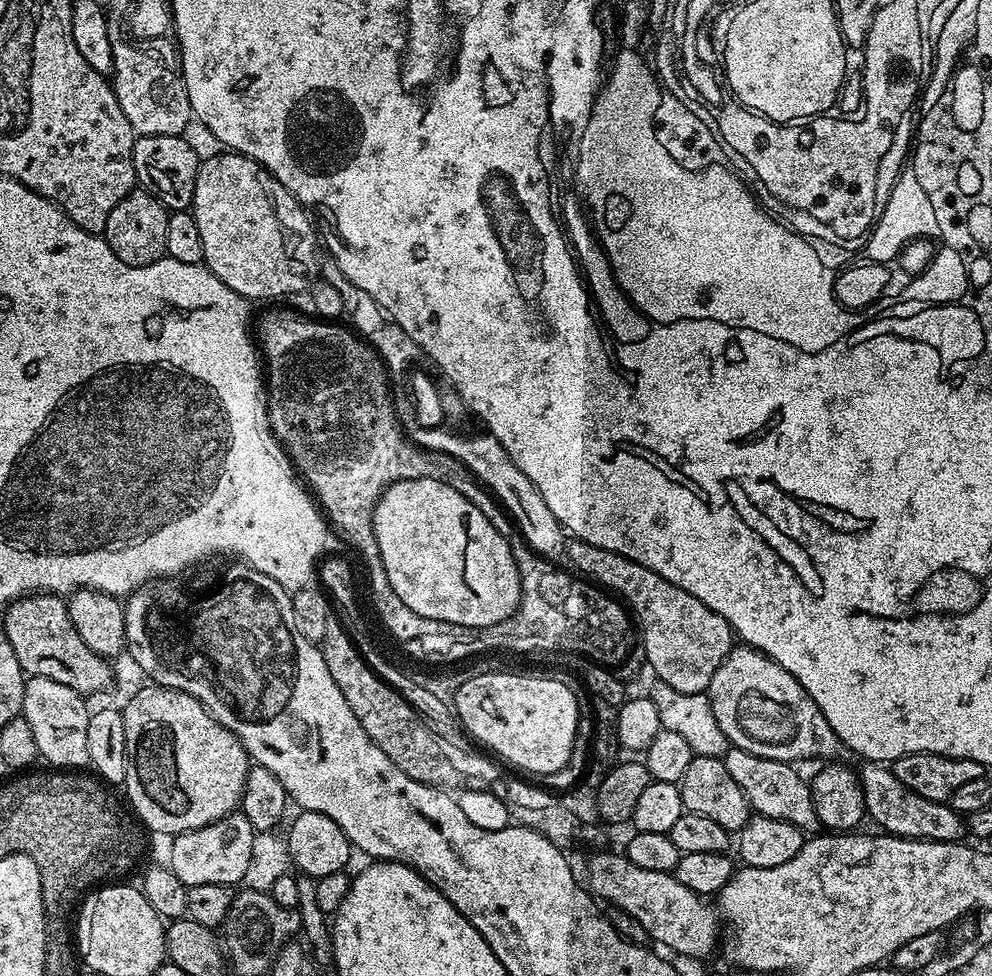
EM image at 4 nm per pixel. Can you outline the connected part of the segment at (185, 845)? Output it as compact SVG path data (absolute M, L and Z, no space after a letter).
M237 810L210 826L171 837L172 853L166 860L187 889L207 884L236 886L244 879L257 835L243 811Z

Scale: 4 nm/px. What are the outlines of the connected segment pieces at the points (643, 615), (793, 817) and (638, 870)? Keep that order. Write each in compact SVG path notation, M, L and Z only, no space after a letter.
M572 538L566 544L567 556L569 562L573 564L571 567L581 577L611 590L630 609L631 615L638 625L638 636L640 632L641 641L639 640L639 643L644 650L644 659L656 671L656 679L659 683L686 694L707 693L715 671L722 666L728 652L734 647L734 633L726 622L726 618L722 618L717 612L710 610L710 606L698 602L698 598L694 598L694 594L686 594L686 590L674 586L674 582L666 582L666 578L662 578L662 574L654 574L654 570L650 570L622 554L602 550L602 546L590 546L586 542Z
M733 746L729 747L728 753L722 759L730 778L734 778L738 786L742 786L742 794L746 794L749 809L755 815L782 818L798 826L806 834L815 833L821 827L818 814L814 810L814 798L809 781L803 780L795 772L796 768L791 763L784 763L774 758L758 757Z
M600 850L589 855L592 857L588 860L586 887L597 901L638 918L653 941L673 948L680 956L693 956L700 960L715 948L717 951L722 936L722 920L705 897L694 894L694 890L686 890L673 873L642 870L642 866L634 866L627 855L620 853L619 856L608 851Z

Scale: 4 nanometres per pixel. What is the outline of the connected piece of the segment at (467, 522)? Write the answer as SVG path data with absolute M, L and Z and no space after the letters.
M431 478L395 480L384 489L372 511L372 529L386 578L394 594L398 594L398 598L402 598L414 614L422 614L422 618L443 624L453 624L460 630L483 630L508 620L516 613L520 604L520 575L507 535L500 532L472 500L465 498L454 487Z

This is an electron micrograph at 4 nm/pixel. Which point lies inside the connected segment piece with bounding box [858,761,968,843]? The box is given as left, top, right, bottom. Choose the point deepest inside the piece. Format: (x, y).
(899, 811)

